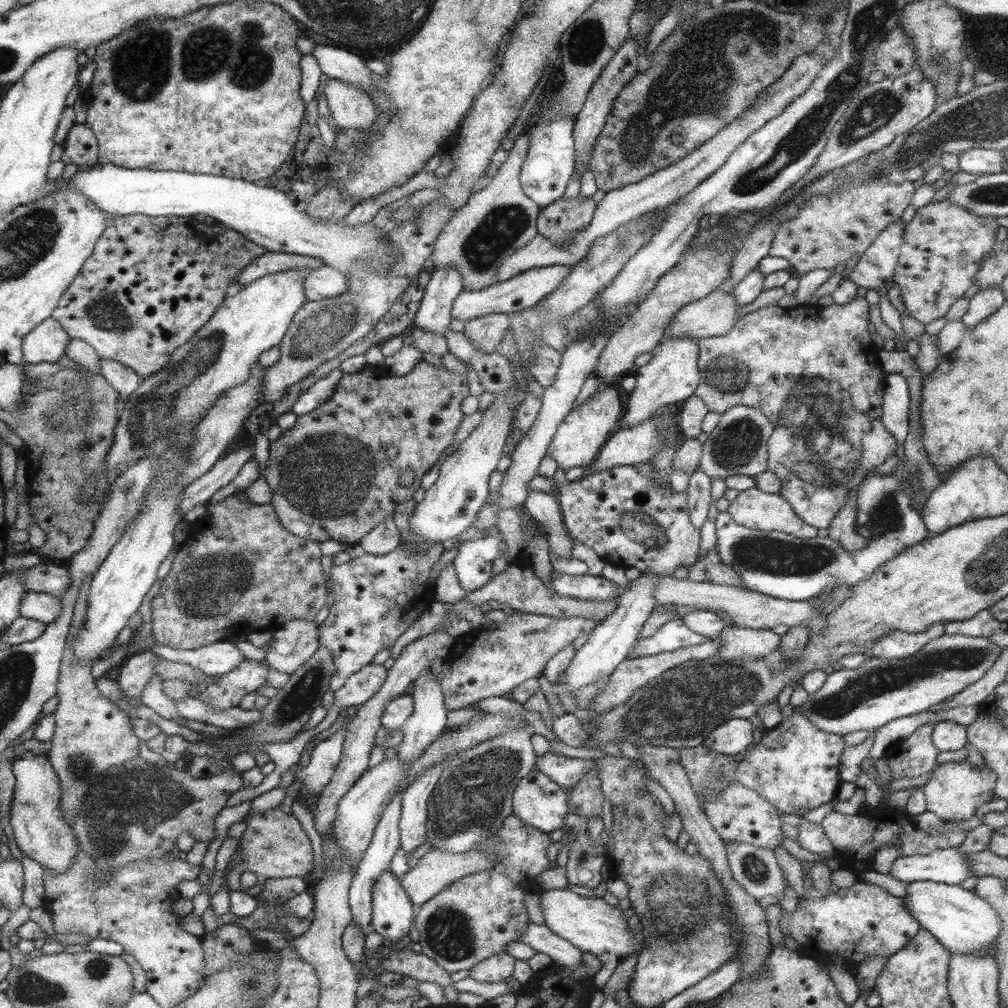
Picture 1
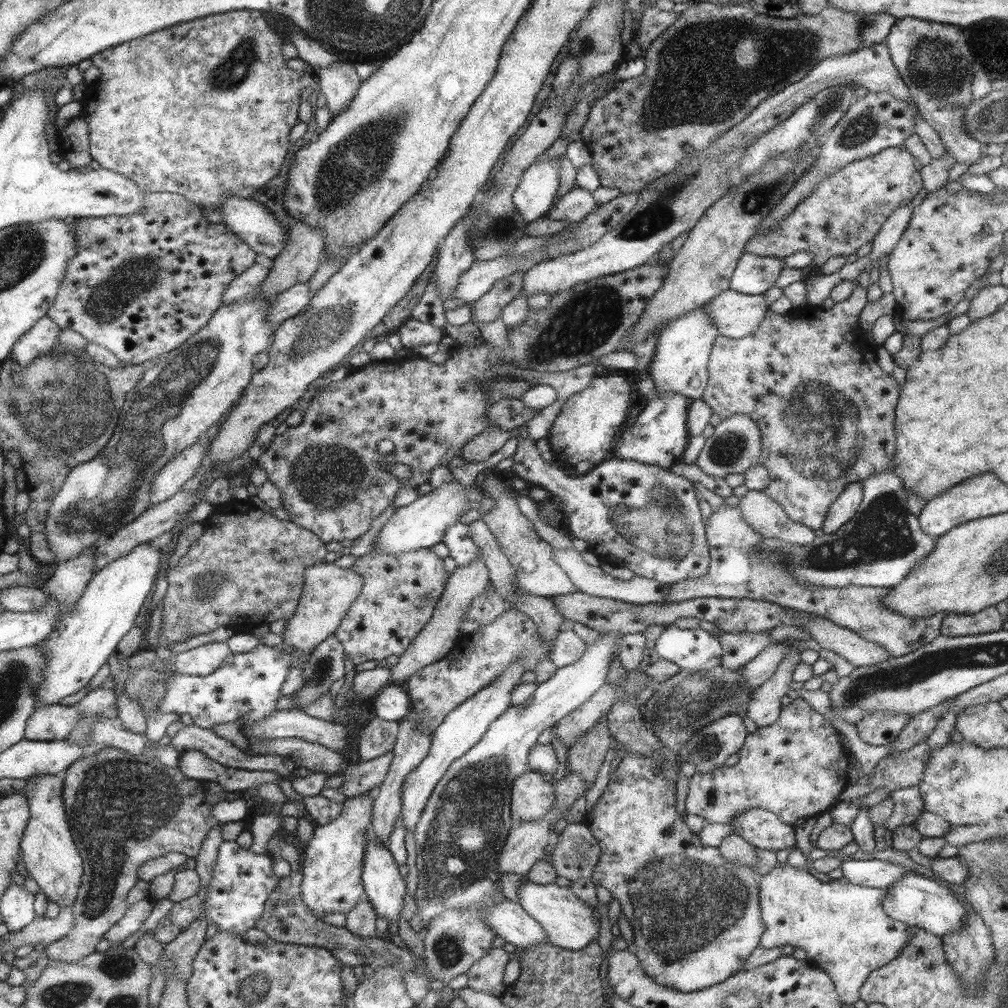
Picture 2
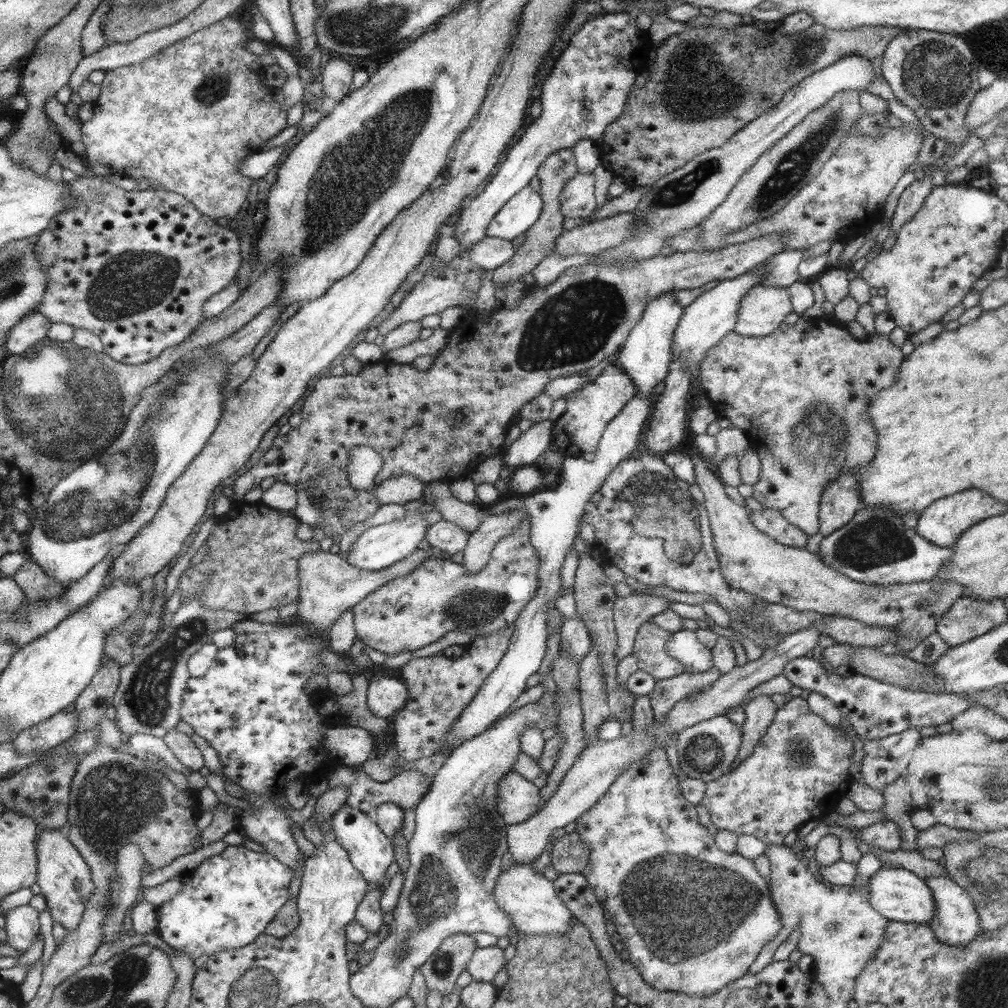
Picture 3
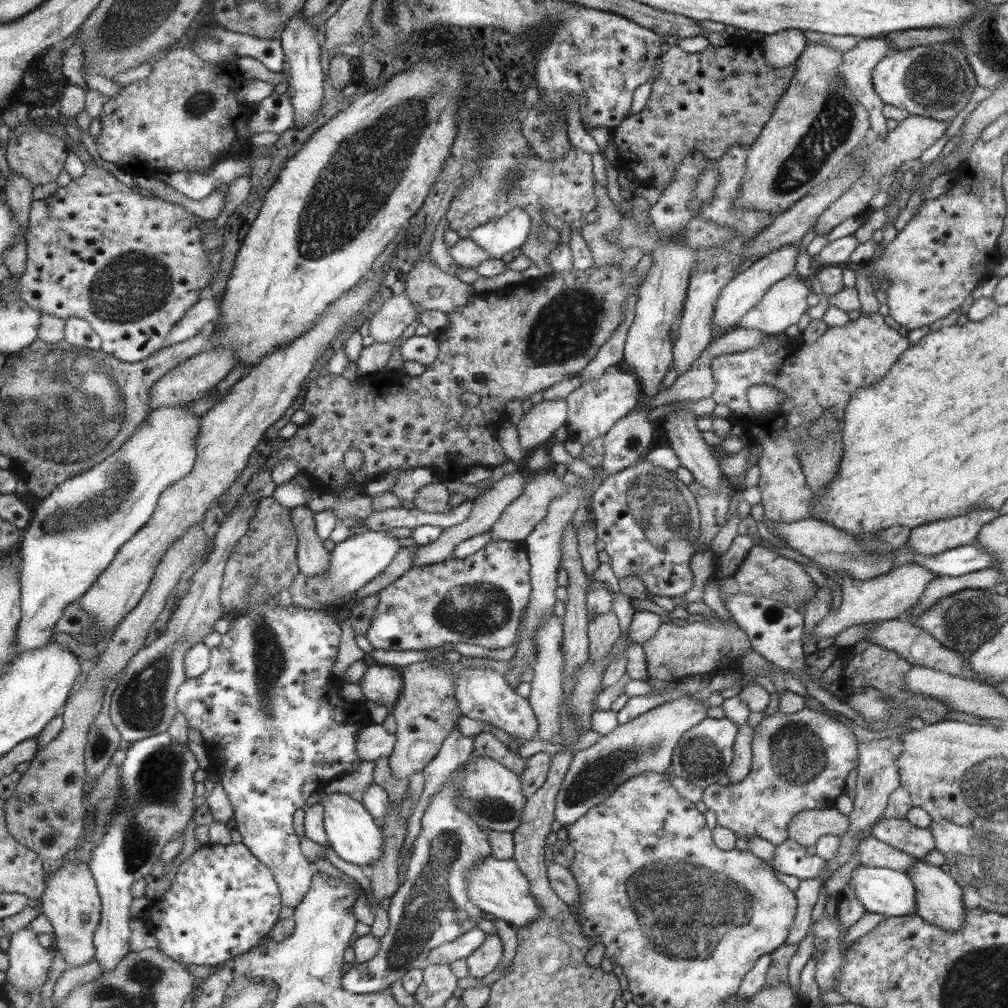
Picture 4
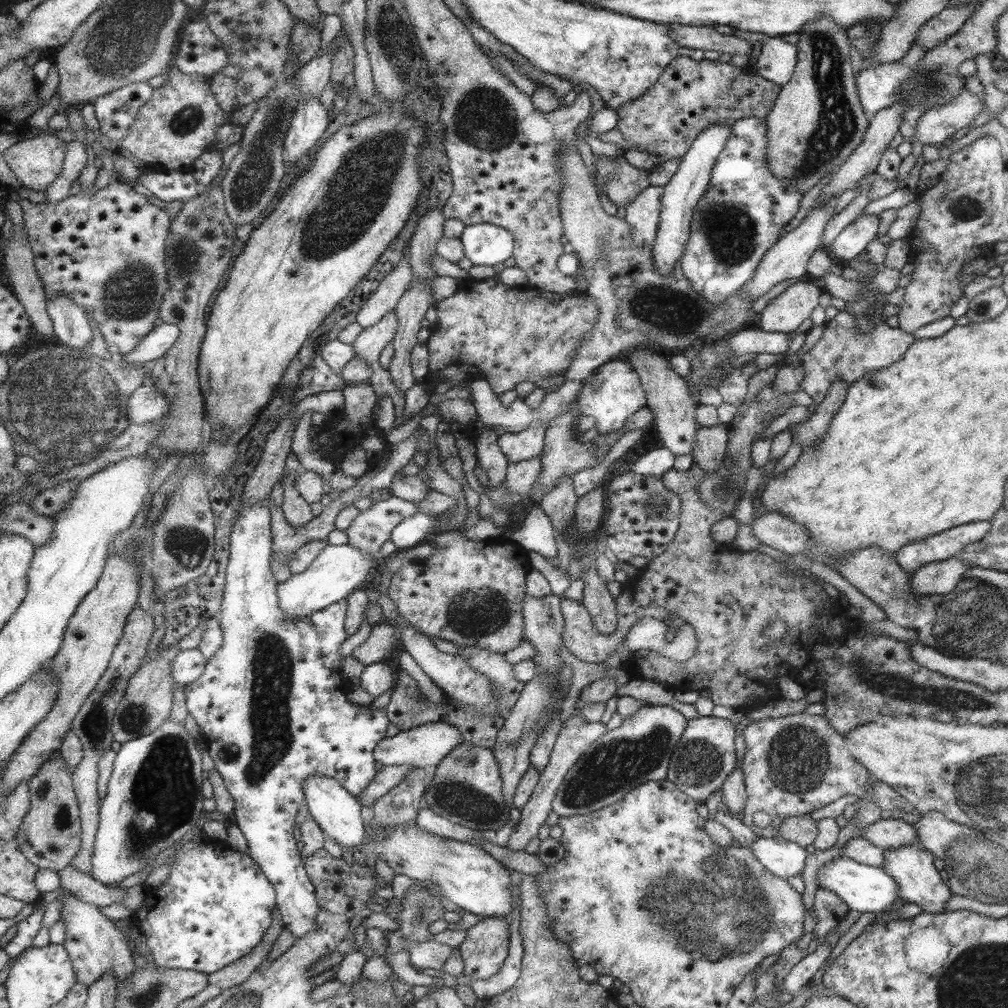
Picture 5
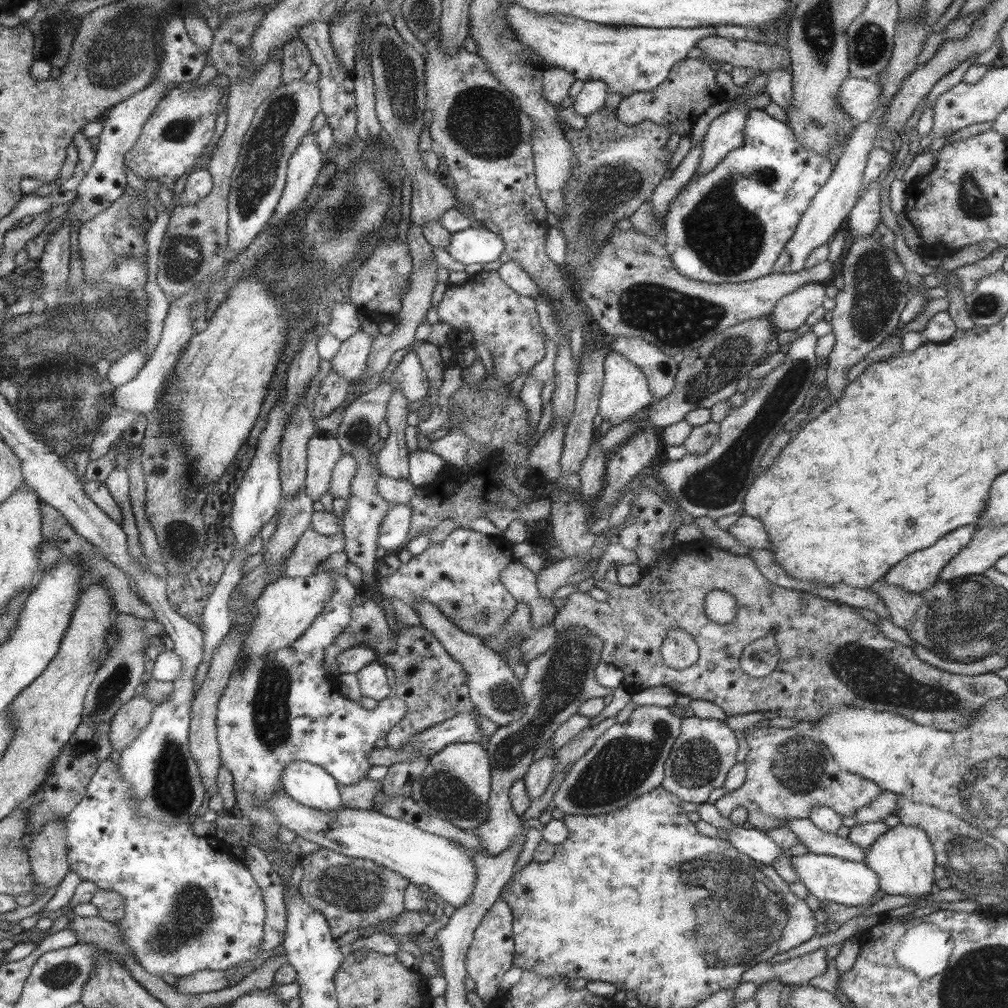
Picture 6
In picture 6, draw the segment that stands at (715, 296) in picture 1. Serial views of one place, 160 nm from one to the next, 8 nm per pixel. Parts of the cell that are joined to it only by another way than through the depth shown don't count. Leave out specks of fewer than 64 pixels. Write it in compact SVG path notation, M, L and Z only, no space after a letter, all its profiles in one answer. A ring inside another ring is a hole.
M811 283L802 286L795 292L781 297L769 314L769 320L776 331L791 330L803 326L805 318L821 306L825 300L823 285Z

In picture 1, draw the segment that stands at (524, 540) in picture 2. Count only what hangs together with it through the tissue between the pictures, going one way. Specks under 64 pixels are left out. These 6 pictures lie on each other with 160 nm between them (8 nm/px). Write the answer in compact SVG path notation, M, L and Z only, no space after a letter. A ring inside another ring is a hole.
M552 569L549 572L549 580L553 592L559 596L580 598L579 600L597 600L597 602L615 598L611 581L600 575L593 576L587 573L568 575Z

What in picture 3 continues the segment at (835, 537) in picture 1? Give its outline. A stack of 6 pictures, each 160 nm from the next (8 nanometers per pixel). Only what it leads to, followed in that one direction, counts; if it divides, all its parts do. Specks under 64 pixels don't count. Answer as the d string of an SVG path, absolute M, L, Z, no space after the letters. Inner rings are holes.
M841 471L821 492L818 533L828 536L852 521L861 508L857 480L849 471Z

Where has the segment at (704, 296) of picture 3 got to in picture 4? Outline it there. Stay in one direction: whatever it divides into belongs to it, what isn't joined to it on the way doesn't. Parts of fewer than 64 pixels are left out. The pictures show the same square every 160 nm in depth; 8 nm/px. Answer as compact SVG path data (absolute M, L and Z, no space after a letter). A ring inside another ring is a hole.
M790 244L769 251L767 254L759 257L749 268L733 277L733 279L722 288L716 306L714 306L716 310L716 312L714 312L714 321L712 324L714 334L723 334L727 330L735 328L736 322L750 308L753 308L753 305L764 298L770 286L776 284L785 277L795 275L794 269L795 258L797 258L797 247L797 245Z

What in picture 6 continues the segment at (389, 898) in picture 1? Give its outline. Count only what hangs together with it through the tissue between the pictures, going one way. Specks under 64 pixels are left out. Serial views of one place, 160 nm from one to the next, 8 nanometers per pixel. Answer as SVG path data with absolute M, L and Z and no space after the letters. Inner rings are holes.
M305 761L284 764L280 774L281 790L303 806L334 811L341 806L339 785L323 767Z

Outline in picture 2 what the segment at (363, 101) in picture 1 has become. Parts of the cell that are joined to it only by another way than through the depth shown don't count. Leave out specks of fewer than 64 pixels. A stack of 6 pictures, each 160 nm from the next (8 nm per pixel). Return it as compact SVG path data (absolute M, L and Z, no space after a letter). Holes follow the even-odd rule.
M343 63L341 66L329 66L313 70L315 84L325 97L329 114L341 112L353 98L361 80L357 77L354 65Z

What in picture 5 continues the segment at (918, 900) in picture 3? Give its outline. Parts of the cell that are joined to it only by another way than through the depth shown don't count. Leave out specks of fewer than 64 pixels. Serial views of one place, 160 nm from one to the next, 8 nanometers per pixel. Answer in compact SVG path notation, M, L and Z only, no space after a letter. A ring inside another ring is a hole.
M837 857L822 864L815 873L818 886L835 893L847 906L857 912L879 912L896 900L896 882L882 867L855 862L847 857Z

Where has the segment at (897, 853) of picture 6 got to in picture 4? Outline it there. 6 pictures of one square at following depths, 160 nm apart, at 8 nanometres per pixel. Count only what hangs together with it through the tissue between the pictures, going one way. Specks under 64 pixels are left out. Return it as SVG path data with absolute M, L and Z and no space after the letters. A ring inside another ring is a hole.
M922 859L912 862L909 869L904 871L915 887L916 914L929 924L938 926L944 931L960 929L964 921L965 906L963 903L962 887L955 881L951 873L945 873L938 866L929 865Z

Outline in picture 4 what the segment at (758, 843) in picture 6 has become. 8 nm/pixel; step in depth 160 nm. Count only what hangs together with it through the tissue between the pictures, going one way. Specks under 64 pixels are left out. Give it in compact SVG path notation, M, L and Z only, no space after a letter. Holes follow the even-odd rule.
M789 838L774 846L770 862L773 865L773 870L787 874L787 876L795 876L799 880L813 877L827 880L830 876L824 870L825 861L822 858L810 855L805 851L804 846Z

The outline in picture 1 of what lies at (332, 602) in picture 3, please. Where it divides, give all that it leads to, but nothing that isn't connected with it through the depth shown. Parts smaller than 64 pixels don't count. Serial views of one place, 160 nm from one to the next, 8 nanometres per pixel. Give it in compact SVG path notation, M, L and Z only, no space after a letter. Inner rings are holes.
M291 620L271 633L270 642L264 651L264 661L273 670L288 675L299 669L320 646L320 628L312 620Z

